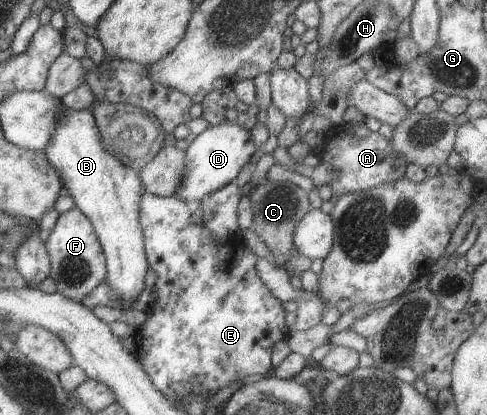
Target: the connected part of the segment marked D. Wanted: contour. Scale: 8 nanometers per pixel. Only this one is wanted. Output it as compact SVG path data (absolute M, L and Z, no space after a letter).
M224 121L224 123L206 127L202 133L194 137L185 151L184 177L180 181L180 187L174 191L173 197L190 204L221 189L235 180L255 151L250 130L236 123Z

